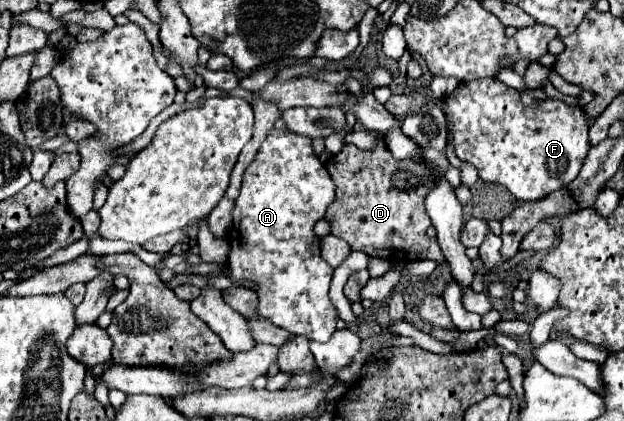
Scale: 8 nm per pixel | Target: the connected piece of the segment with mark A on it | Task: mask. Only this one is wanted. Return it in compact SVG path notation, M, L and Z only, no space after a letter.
M272 129L256 153L254 161L244 171L242 191L236 199L234 207L234 225L228 233L230 255L228 255L228 275L232 285L244 287L246 281L254 283L254 291L258 293L258 317L270 321L276 327L288 329L294 335L304 335L310 341L328 341L336 331L338 311L328 297L332 267L320 255L320 237L314 233L316 221L324 219L326 207L334 199L332 177L326 167L314 155L312 141L308 137L296 137L296 133Z

